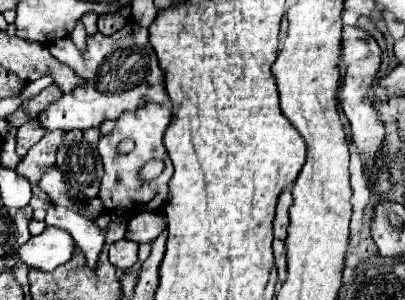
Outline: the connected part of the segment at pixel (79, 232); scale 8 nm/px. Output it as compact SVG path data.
M56 205L46 211L45 222L69 232L76 245L84 252L89 267L95 268L105 238L95 222L84 218L73 209Z

